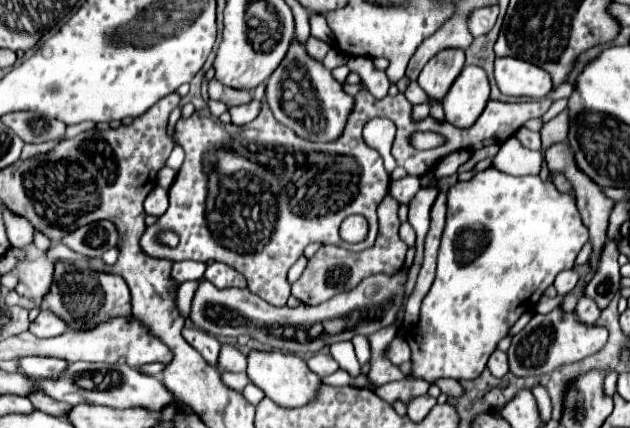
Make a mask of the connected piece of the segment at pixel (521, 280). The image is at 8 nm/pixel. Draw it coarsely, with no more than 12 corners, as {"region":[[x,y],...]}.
{"region":[[539,176],[447,192],[411,376],[475,380],[589,230]]}

